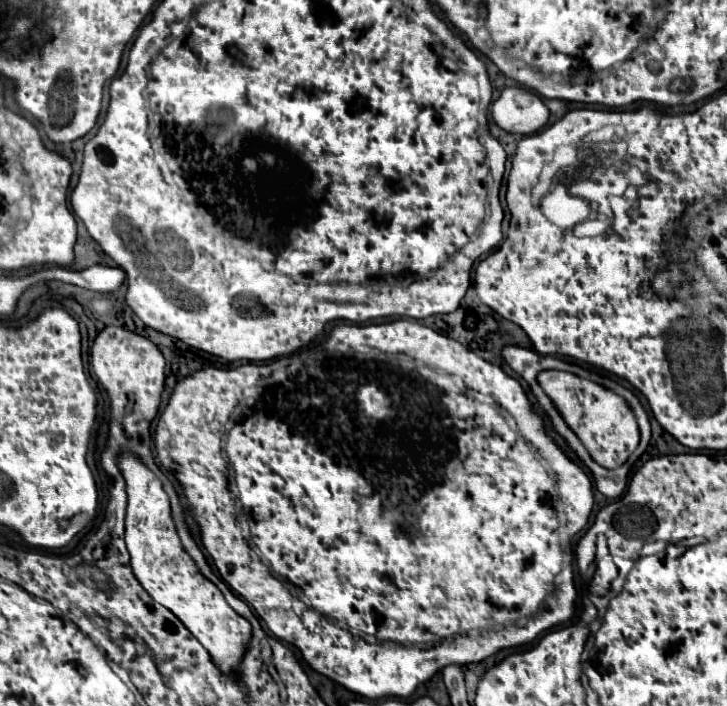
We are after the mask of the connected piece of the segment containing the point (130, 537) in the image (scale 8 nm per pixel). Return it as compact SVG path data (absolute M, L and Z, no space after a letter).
M121 455L119 469L127 481L127 519L125 519L125 541L131 553L131 567L143 589L169 611L173 611L185 627L203 643L203 647L211 653L215 665L221 673L231 675L241 661L241 655L247 649L251 639L251 625L247 619L237 615L221 595L221 591L207 581L193 559L183 549L173 517L167 493L159 477L147 469L135 455Z

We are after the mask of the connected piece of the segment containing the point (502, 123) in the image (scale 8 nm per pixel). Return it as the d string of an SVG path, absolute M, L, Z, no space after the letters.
M507 87L493 103L491 119L507 133L533 135L547 123L549 109L533 91L523 87Z

